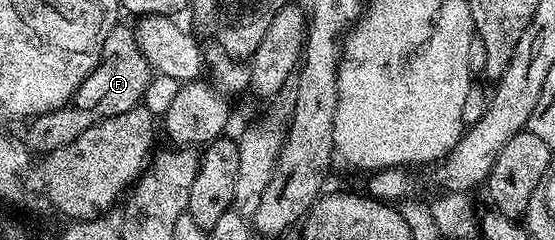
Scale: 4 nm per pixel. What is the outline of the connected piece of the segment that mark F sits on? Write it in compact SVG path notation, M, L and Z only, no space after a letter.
M117 24L109 32L109 36L105 36L103 57L100 58L95 71L79 88L77 95L79 106L75 106L76 104L59 106L55 110L35 115L26 123L27 146L31 150L36 150L39 156L53 153L57 148L77 140L81 132L102 122L103 119L112 118L121 112L129 112L129 108L142 103L143 93L151 83L153 71L139 51L139 45L135 42L134 29L130 25L128 27L123 25Z

